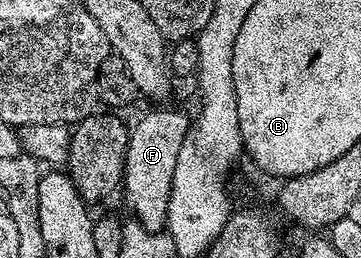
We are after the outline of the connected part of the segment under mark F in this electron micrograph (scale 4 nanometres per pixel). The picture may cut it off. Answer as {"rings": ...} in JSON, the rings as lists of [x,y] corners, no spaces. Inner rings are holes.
{"rings":[[[157,110],[147,113],[130,129],[123,193],[125,192],[125,200],[134,213],[132,215],[146,230],[162,231],[166,225],[168,198],[171,195],[177,156],[188,139],[190,128],[191,124],[185,113],[177,110]]]}

